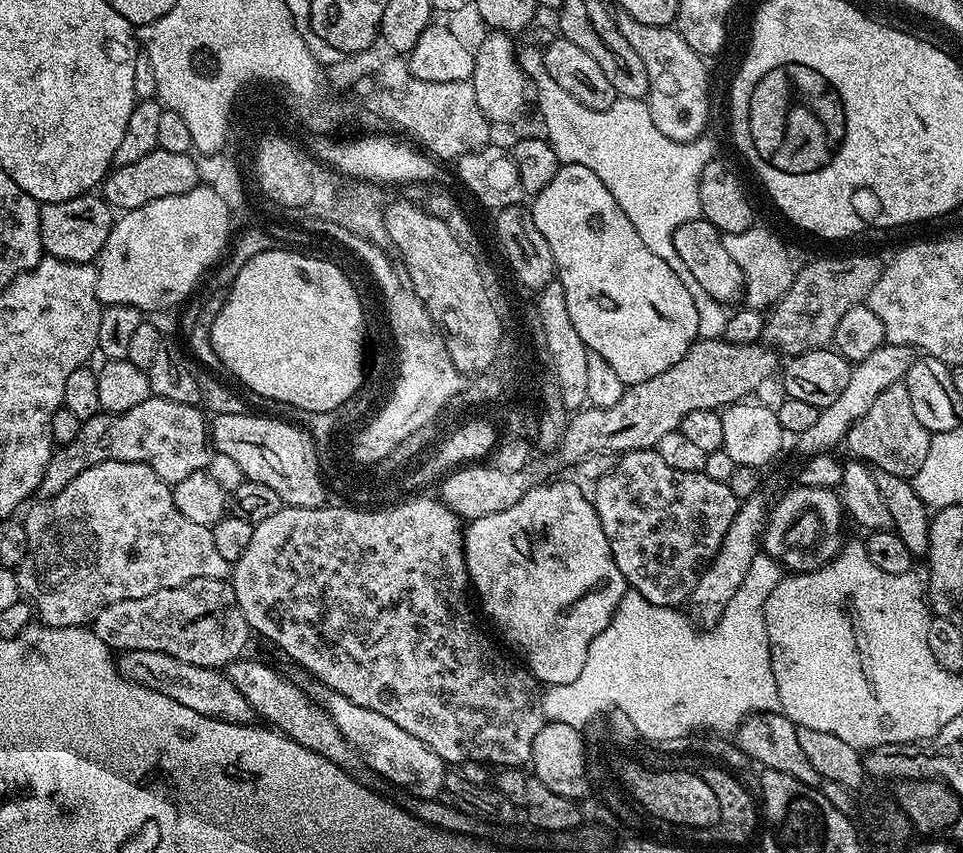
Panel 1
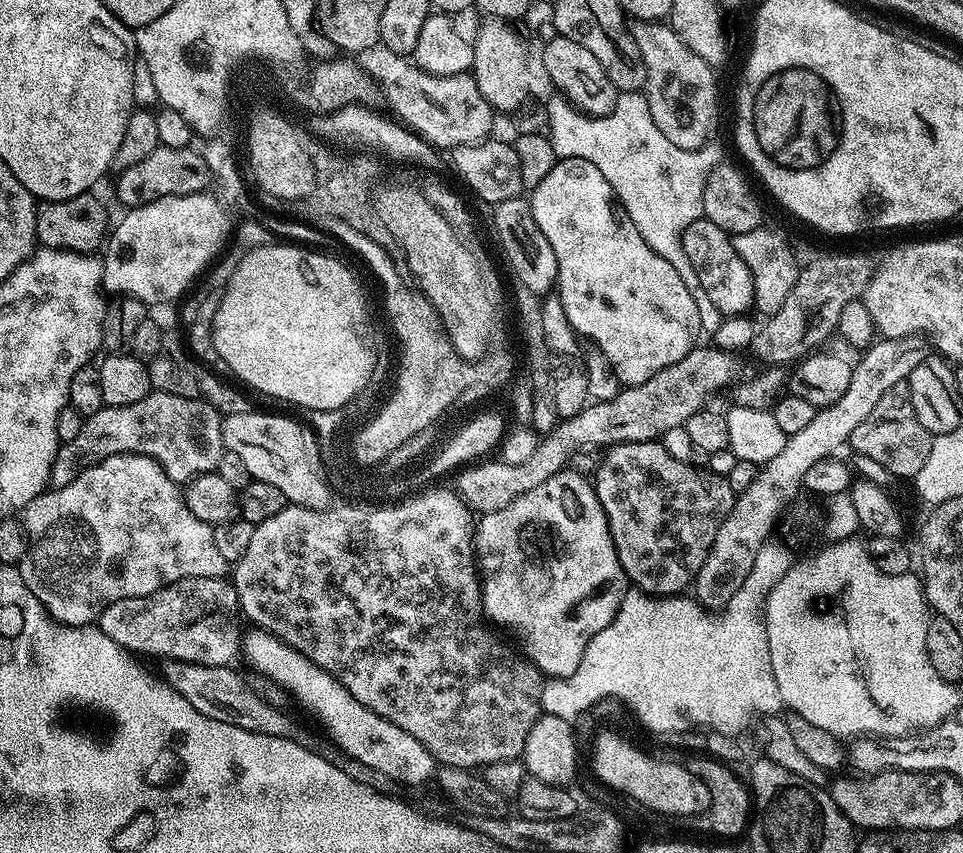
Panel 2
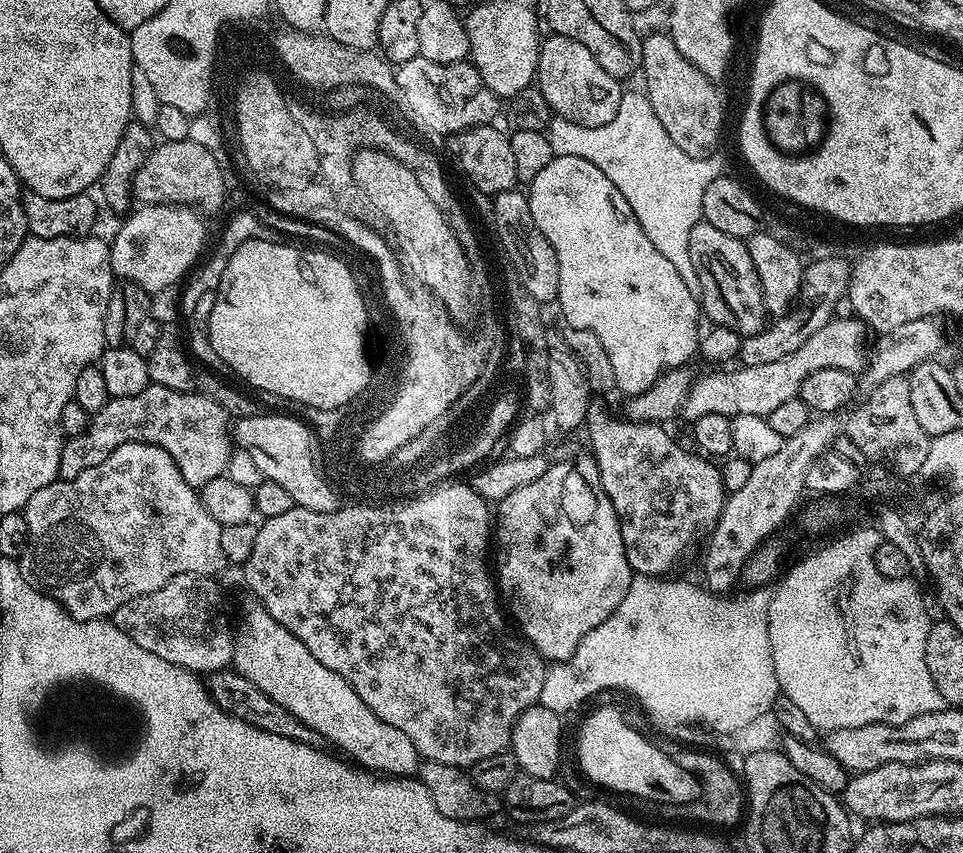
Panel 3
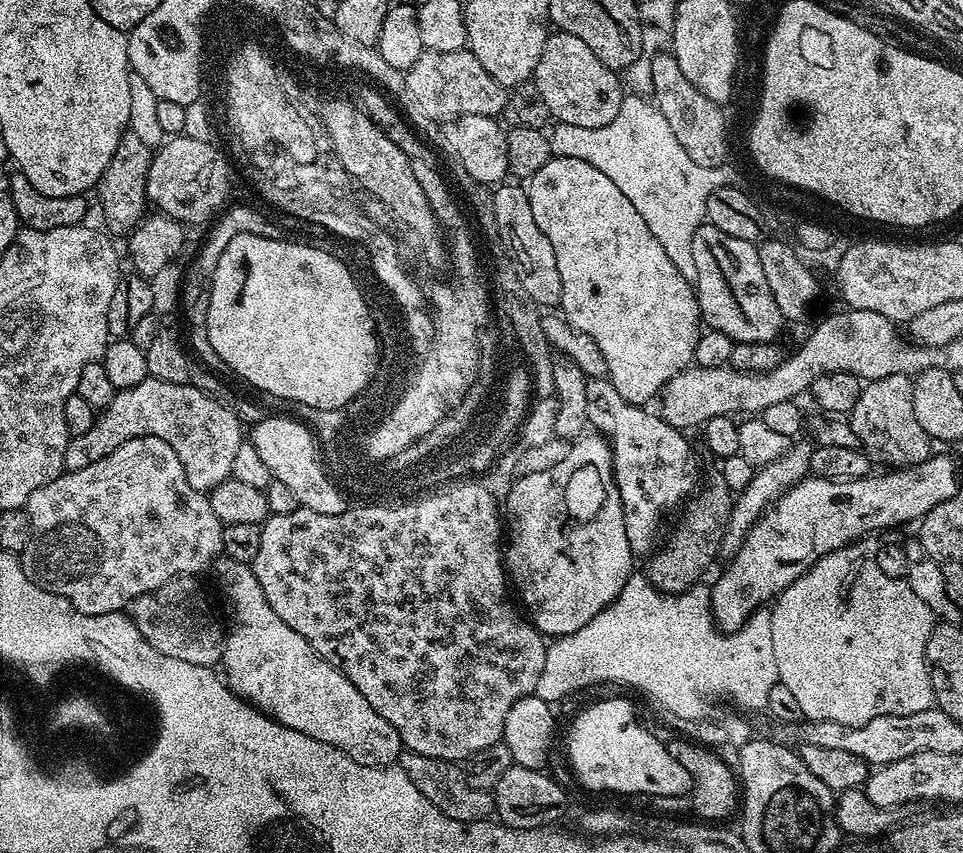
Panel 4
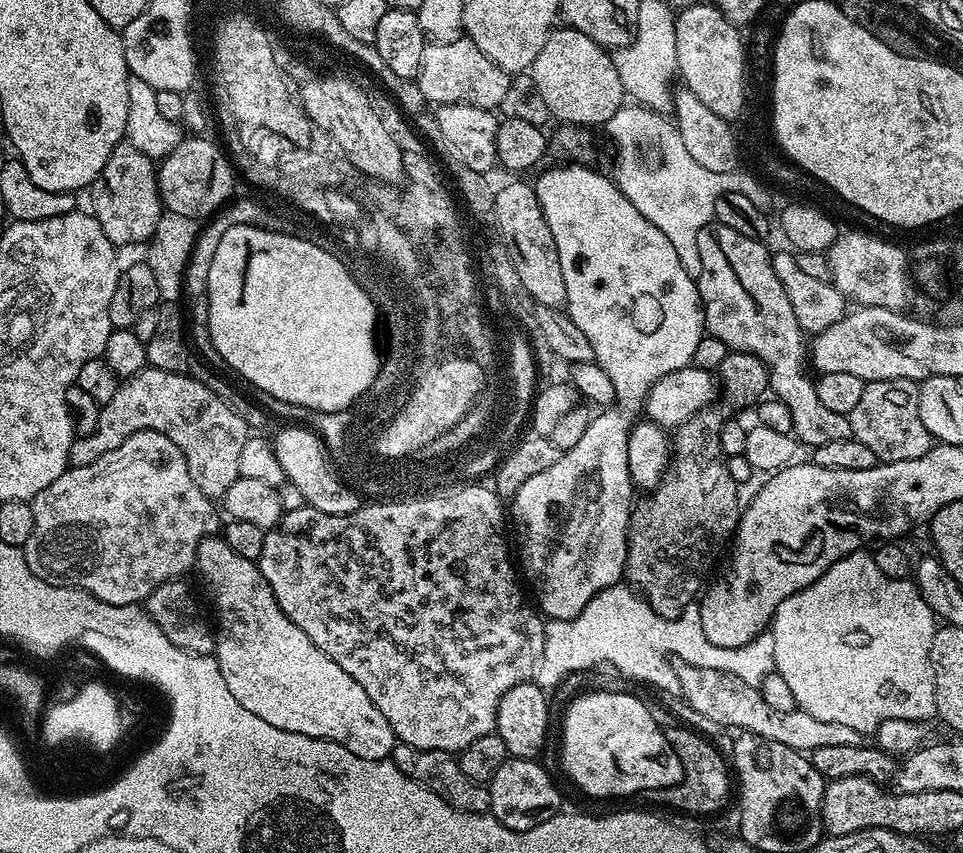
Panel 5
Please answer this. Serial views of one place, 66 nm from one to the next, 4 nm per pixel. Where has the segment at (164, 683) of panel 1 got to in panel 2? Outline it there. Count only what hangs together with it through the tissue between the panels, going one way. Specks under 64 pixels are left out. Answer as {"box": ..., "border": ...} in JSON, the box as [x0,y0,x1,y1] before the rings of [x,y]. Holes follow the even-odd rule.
{"box":[162,660,405,797],"border":[[[170,660],[163,666],[165,667],[164,672],[162,671],[163,679],[176,692],[182,694],[199,713],[206,714],[215,721],[226,722],[227,725],[238,726],[239,729],[250,730],[251,733],[294,741],[296,745],[309,749],[312,754],[326,759],[326,762],[341,770],[342,774],[347,774],[356,782],[370,786],[376,793],[383,796],[403,797],[405,795],[405,785],[400,784],[394,778],[387,777],[385,773],[379,772],[374,767],[368,766],[356,758],[351,758],[350,754],[342,751],[327,735],[312,734],[282,709],[262,698],[254,689],[250,688],[243,676],[234,670],[235,667],[231,665],[202,666],[200,663],[184,663],[181,660]]]}

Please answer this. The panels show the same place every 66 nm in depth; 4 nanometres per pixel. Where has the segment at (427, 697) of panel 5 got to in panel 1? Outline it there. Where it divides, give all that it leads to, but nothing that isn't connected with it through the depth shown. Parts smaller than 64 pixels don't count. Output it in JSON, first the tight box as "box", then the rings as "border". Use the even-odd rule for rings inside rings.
{"box":[230,502,546,768],"border":[[[440,502],[438,506],[428,506],[421,504],[416,507],[407,508],[401,504],[381,507],[379,510],[369,510],[364,506],[346,506],[348,508],[331,508],[325,506],[322,508],[289,508],[287,506],[280,508],[278,514],[273,514],[271,518],[266,518],[266,522],[258,522],[253,527],[250,534],[250,546],[246,546],[246,550],[242,553],[242,558],[238,558],[235,564],[230,568],[230,582],[234,586],[234,594],[238,598],[238,606],[242,610],[242,614],[246,618],[249,629],[253,633],[256,632],[260,636],[265,636],[270,643],[276,648],[281,648],[290,659],[294,660],[300,667],[305,668],[314,677],[315,681],[323,684],[325,687],[333,688],[338,694],[345,696],[348,701],[358,706],[366,706],[366,710],[374,710],[377,714],[382,714],[386,718],[390,718],[390,722],[395,724],[402,730],[406,730],[406,734],[414,734],[414,738],[418,738],[418,742],[422,742],[430,750],[434,750],[434,754],[438,754],[438,758],[444,760],[445,765],[461,766],[466,763],[474,762],[485,766],[499,766],[500,768],[520,768],[527,765],[532,759],[532,746],[534,737],[538,734],[538,730],[546,723],[544,719],[544,711],[542,710],[542,688],[535,676],[528,671],[527,667],[515,664],[512,660],[507,660],[486,637],[480,633],[480,628],[476,625],[476,620],[472,617],[472,608],[468,605],[468,592],[470,596],[470,581],[468,579],[468,567],[464,561],[464,534],[462,531],[461,517],[457,516],[447,504]]]}

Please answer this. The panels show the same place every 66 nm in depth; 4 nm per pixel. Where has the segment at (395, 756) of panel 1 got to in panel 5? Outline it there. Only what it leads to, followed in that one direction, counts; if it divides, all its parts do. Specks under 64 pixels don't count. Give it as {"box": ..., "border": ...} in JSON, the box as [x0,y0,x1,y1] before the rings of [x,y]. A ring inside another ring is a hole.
{"box":[194,534,398,758],"border":[[[213,534],[198,546],[194,568],[208,583],[216,620],[220,623],[220,632],[218,628],[214,640],[220,673],[226,678],[230,694],[250,714],[258,714],[262,722],[270,722],[278,730],[338,742],[350,754],[358,754],[358,758],[391,757],[392,747],[398,741],[394,730],[390,730],[390,722],[370,702],[366,690],[282,614],[282,606],[278,606],[270,582],[262,578],[257,561],[242,558],[242,554],[230,550],[227,542]]]}

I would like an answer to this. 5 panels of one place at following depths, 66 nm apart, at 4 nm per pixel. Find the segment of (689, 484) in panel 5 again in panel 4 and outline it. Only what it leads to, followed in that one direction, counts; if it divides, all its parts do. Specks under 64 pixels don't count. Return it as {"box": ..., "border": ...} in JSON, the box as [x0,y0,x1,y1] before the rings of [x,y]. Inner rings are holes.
{"box":[646,482,734,594],"border":[[[723,482],[715,483],[709,488],[701,487],[687,501],[683,509],[684,517],[673,526],[668,541],[666,536],[663,543],[647,557],[646,575],[658,591],[675,594],[693,588],[705,579],[704,571],[711,566],[712,559],[721,553],[723,534],[730,518],[734,496]]]}

